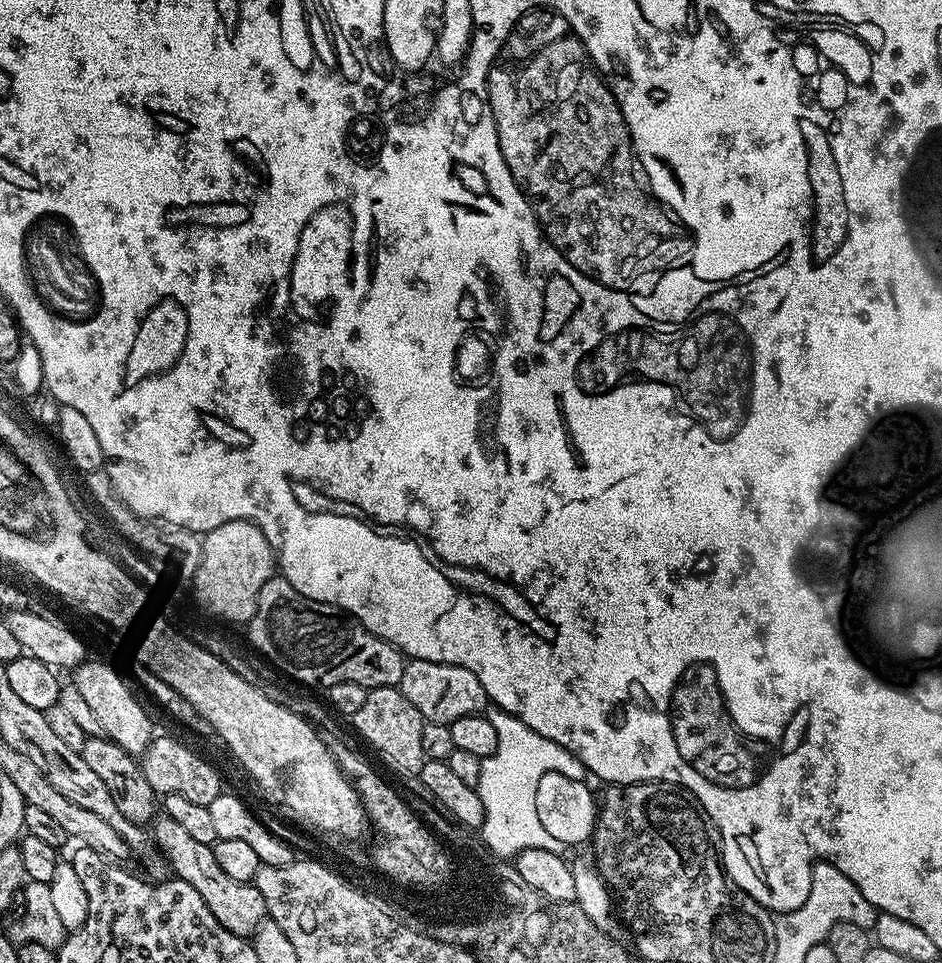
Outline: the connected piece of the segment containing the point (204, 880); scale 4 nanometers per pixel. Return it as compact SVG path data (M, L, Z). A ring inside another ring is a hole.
M160 814L155 817L150 828L150 836L154 841L159 855L168 859L168 864L173 868L175 879L182 882L190 882L202 902L206 902L210 914L230 930L230 934L238 934L245 938L251 938L258 930L260 923L266 919L268 911L266 902L262 902L262 894L258 894L255 883L237 882L236 879L227 876L218 866L218 862L212 853L212 845L198 842L186 834L186 829L174 818Z

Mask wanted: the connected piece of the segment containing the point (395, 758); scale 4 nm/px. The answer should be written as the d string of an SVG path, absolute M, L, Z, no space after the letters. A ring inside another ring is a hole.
M399 687L369 690L366 694L366 703L358 709L358 714L351 716L350 724L356 727L357 734L380 755L379 763L381 765L384 763L394 775L419 777L426 759L422 750L422 726L425 724L425 720L422 718L422 714L418 714L418 709L407 700L406 694L400 692Z

